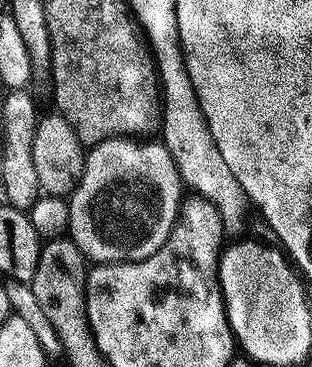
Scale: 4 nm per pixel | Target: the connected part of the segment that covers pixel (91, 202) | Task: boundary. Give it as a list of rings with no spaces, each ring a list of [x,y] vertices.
[[[103,140],[86,153],[83,176],[68,195],[68,237],[93,264],[143,260],[167,240],[183,201],[181,190],[175,160],[160,141]]]

